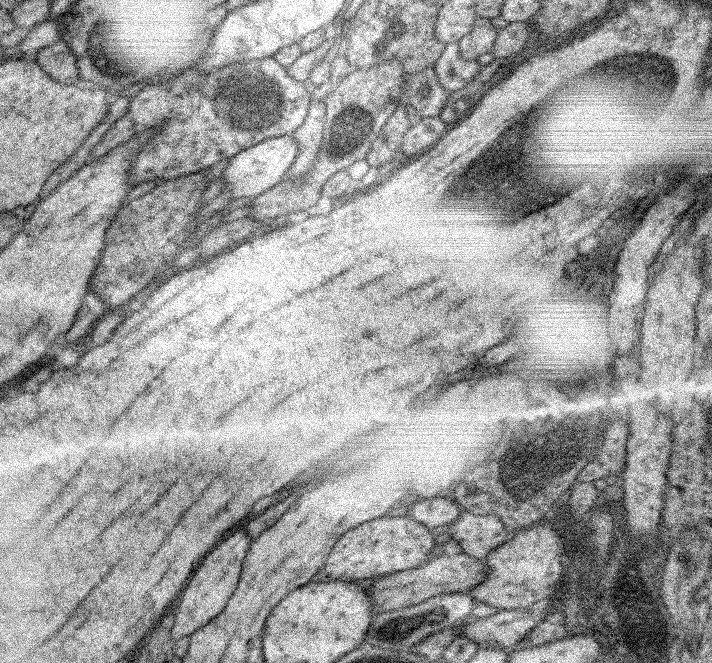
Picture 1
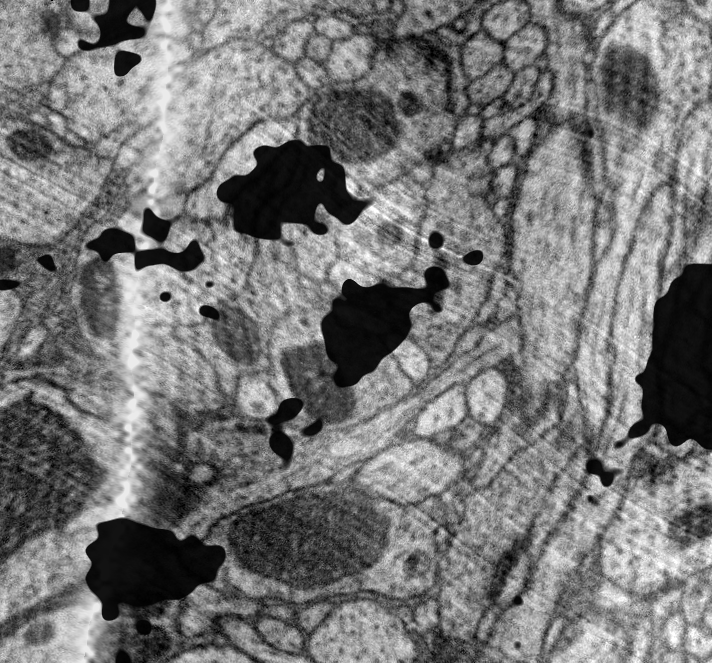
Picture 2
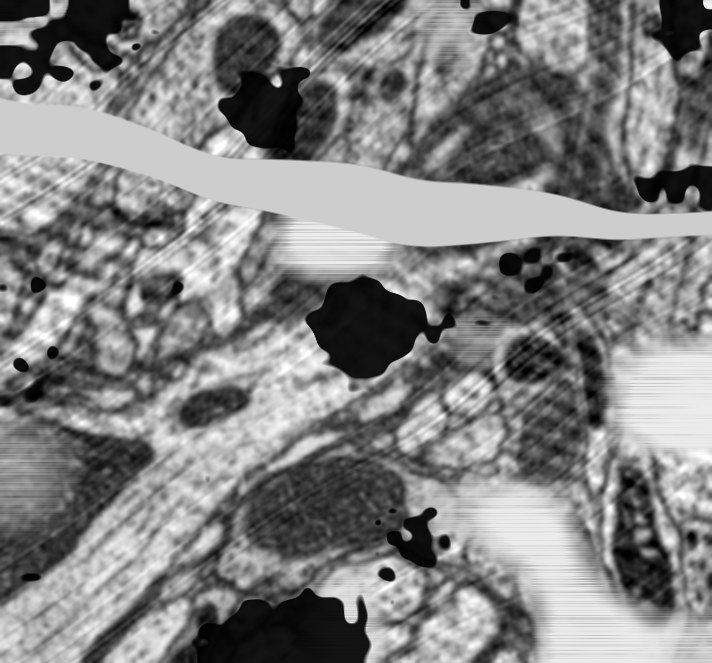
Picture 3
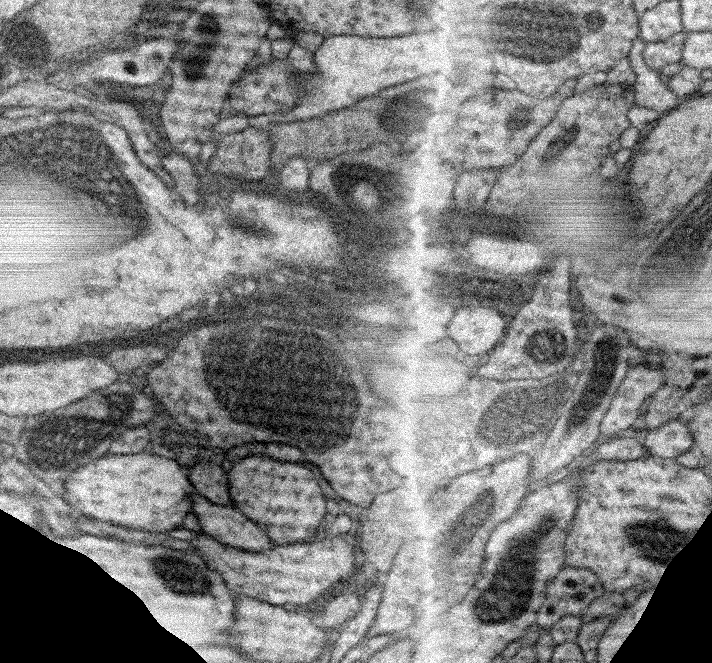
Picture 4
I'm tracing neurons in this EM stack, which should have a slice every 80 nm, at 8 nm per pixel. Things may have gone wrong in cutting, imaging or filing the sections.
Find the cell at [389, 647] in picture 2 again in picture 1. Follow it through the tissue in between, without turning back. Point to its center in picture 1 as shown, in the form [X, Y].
[385, 546]

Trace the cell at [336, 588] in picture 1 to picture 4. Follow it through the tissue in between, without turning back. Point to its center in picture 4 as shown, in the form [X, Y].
[142, 491]

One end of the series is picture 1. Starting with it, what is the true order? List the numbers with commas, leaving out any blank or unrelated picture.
1, 3, 4, 2

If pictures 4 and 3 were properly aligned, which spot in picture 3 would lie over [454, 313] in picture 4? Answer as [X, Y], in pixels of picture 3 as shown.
[446, 385]

